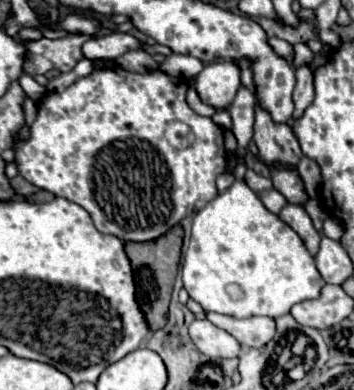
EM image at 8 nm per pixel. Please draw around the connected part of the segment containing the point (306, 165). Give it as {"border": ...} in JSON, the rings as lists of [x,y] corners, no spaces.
{"border":[[[304,156],[298,162],[298,172],[300,172],[300,176],[302,176],[304,184],[306,184],[308,196],[316,198],[318,196],[318,184],[320,184],[320,168],[318,168],[318,164],[314,160],[310,160],[310,158]]]}

